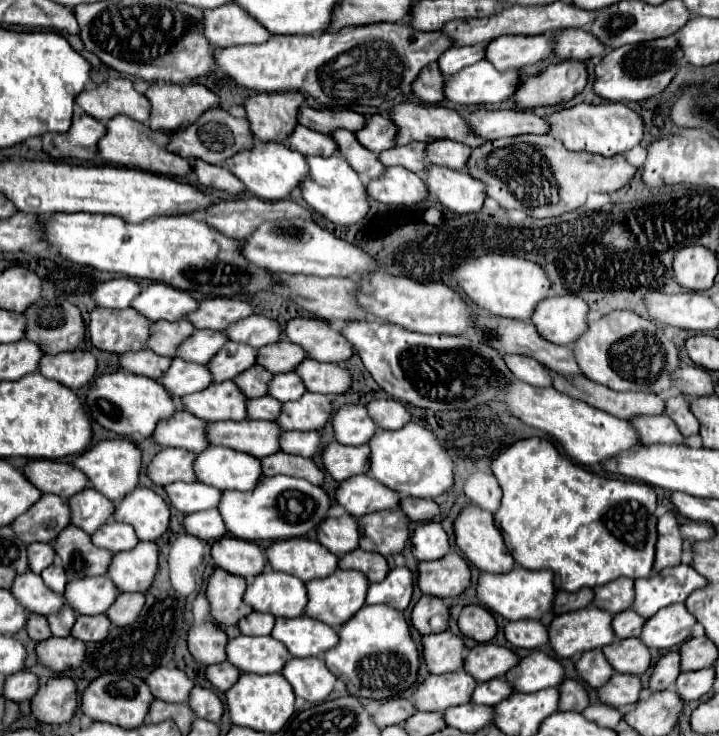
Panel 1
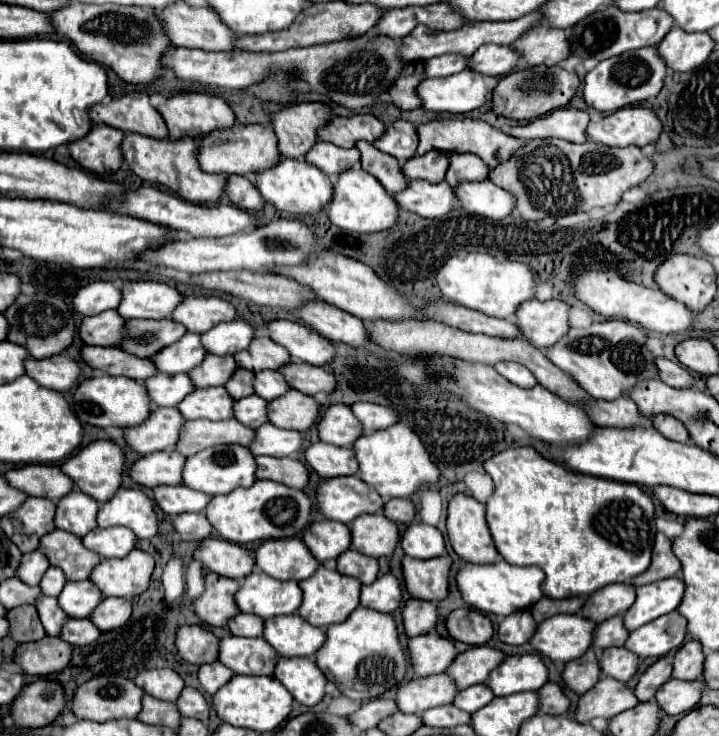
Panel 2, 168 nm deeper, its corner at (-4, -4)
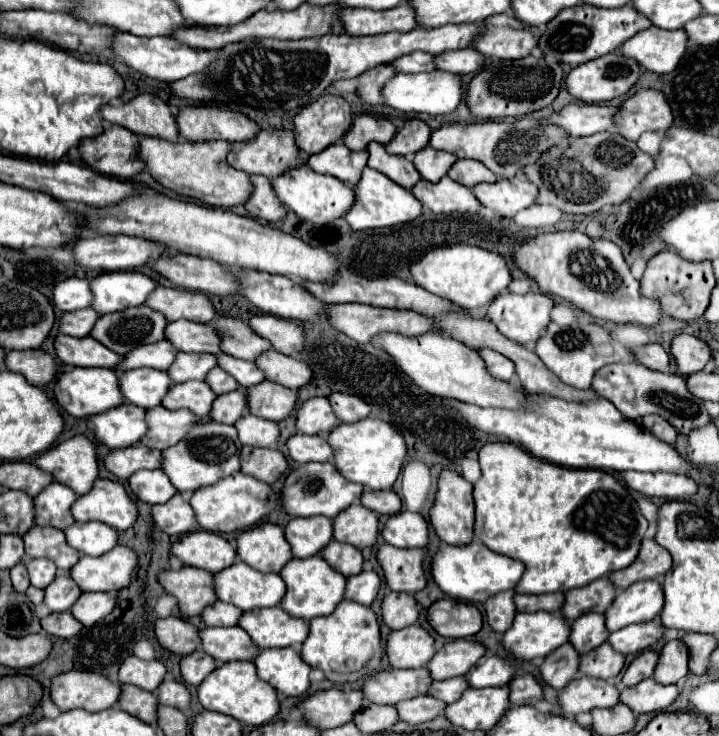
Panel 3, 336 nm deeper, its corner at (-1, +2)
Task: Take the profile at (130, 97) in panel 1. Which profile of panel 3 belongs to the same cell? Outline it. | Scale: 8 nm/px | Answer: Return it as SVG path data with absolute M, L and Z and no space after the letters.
M140 94L122 106L104 106L102 116L138 136L154 136L168 142L180 140L178 124L168 104L152 94Z

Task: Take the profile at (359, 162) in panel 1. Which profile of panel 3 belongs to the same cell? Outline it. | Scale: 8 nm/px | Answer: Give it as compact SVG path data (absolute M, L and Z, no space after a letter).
M370 144L368 152L370 152L368 168L374 168L374 170L386 174L396 184L412 190L414 184L420 180L420 174L414 168L414 164L412 164L410 158L388 154L382 144Z

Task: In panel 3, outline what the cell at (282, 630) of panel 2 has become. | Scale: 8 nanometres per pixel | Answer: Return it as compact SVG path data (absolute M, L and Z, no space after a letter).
M280 606L248 610L240 616L238 626L250 634L260 650L298 646L308 636L308 622L288 616Z

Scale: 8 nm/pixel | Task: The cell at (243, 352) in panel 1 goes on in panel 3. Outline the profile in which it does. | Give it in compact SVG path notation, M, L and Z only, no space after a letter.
M178 352L176 360L174 360L172 366L166 370L166 374L170 376L170 380L172 380L174 384L180 384L180 382L188 382L188 380L204 380L204 376L206 376L214 366L216 366L216 358L214 358L214 356Z

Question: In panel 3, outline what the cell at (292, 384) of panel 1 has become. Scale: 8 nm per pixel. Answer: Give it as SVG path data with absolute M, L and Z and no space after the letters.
M224 352L216 354L216 360L218 360L218 366L222 370L226 370L230 376L234 376L236 382L240 382L240 386L244 386L244 388L260 384L264 380L260 368L256 368L254 362L240 360L240 358L234 358L234 356L224 354Z

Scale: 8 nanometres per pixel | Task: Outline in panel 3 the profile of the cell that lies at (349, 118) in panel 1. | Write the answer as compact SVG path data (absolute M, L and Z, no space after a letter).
M356 116L352 128L344 136L344 144L350 150L366 150L370 142L388 144L396 136L396 126L390 120L384 118L372 118L372 116Z

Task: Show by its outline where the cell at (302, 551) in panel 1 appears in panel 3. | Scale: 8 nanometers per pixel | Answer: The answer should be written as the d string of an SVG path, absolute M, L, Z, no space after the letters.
M260 522L248 528L248 532L240 532L236 536L236 554L258 572L280 572L292 560L290 544L284 540L282 528L272 522Z

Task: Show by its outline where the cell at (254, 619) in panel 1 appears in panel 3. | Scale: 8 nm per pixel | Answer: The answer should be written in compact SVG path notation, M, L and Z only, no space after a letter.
M218 600L210 606L206 606L204 612L200 614L200 618L206 626L236 626L238 616L242 616L240 608L226 604L226 602L218 602Z

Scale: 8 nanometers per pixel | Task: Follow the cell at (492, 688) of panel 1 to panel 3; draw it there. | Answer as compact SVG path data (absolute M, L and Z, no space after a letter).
M456 676L456 678L432 682L426 694L432 696L432 698L442 700L446 704L450 704L452 700L458 700L458 696L460 696L460 692L464 692L464 688L468 688L468 684L464 684L462 676Z

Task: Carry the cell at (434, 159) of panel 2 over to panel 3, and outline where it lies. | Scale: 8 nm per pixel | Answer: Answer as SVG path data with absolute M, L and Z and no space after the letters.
M428 146L414 156L414 166L424 180L438 182L442 176L448 174L456 160L458 158L452 156L450 152L436 152L432 146Z

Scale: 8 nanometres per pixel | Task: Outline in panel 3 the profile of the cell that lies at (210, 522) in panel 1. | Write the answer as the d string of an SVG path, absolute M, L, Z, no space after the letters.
M172 496L168 502L164 504L156 504L152 506L152 518L154 518L154 524L170 534L170 536L180 536L180 534L186 534L194 528L196 520L194 520L194 512L190 508L190 504L180 496Z

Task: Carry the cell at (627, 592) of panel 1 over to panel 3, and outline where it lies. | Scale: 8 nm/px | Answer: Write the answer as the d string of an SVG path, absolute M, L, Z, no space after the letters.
M600 578L592 584L586 584L584 588L572 588L564 592L564 604L560 608L560 614L566 622L574 622L578 616L586 612L598 612L602 614L608 604L612 604L616 596L616 588L610 584L608 578Z

